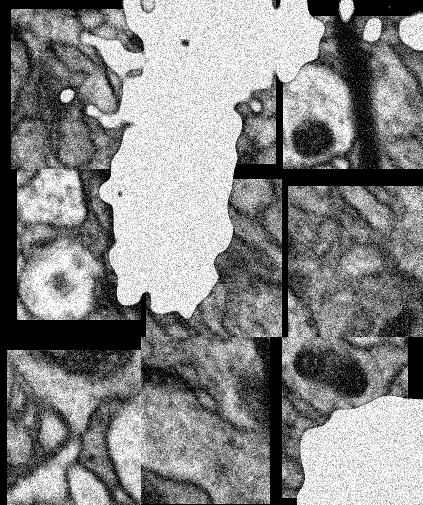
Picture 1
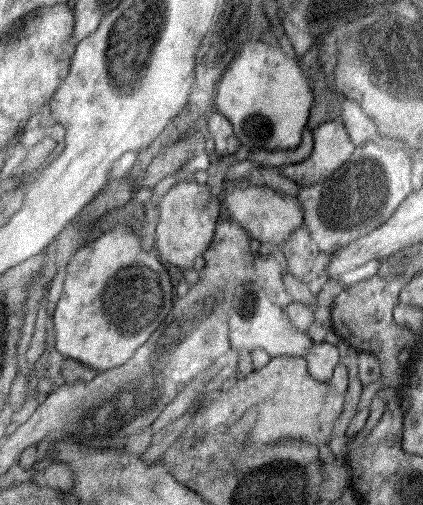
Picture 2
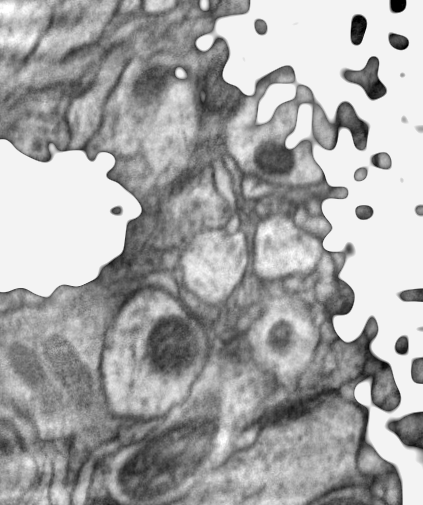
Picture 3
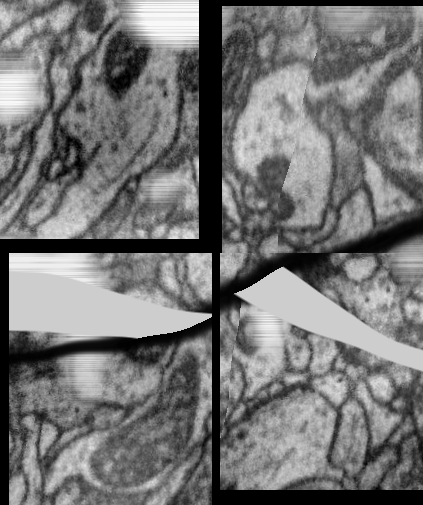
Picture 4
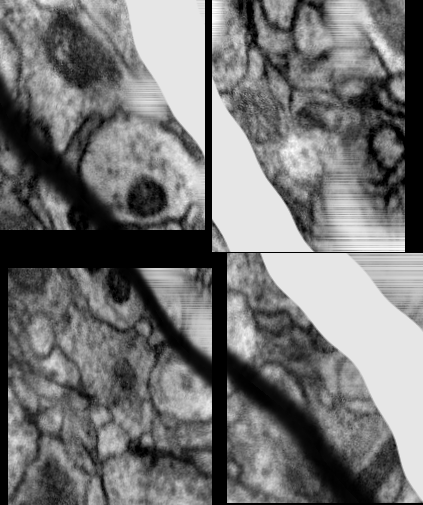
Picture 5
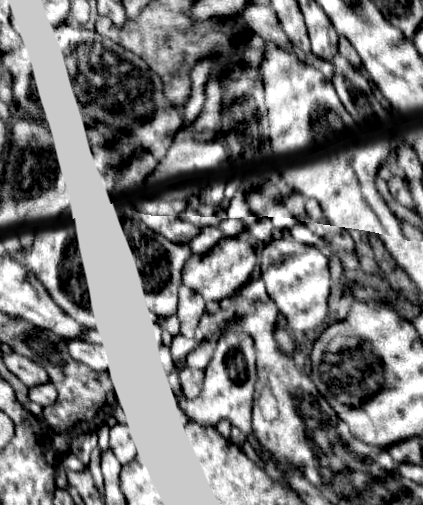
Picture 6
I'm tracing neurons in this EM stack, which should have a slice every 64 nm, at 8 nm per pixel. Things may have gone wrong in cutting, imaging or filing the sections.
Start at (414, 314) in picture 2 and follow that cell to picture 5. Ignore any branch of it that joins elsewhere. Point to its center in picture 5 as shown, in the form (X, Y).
(57, 365)

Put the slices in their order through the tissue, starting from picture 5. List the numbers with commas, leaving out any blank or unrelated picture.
5, 1, 3, 4, 6, 2

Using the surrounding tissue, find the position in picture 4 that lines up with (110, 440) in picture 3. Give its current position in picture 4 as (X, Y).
(84, 422)

